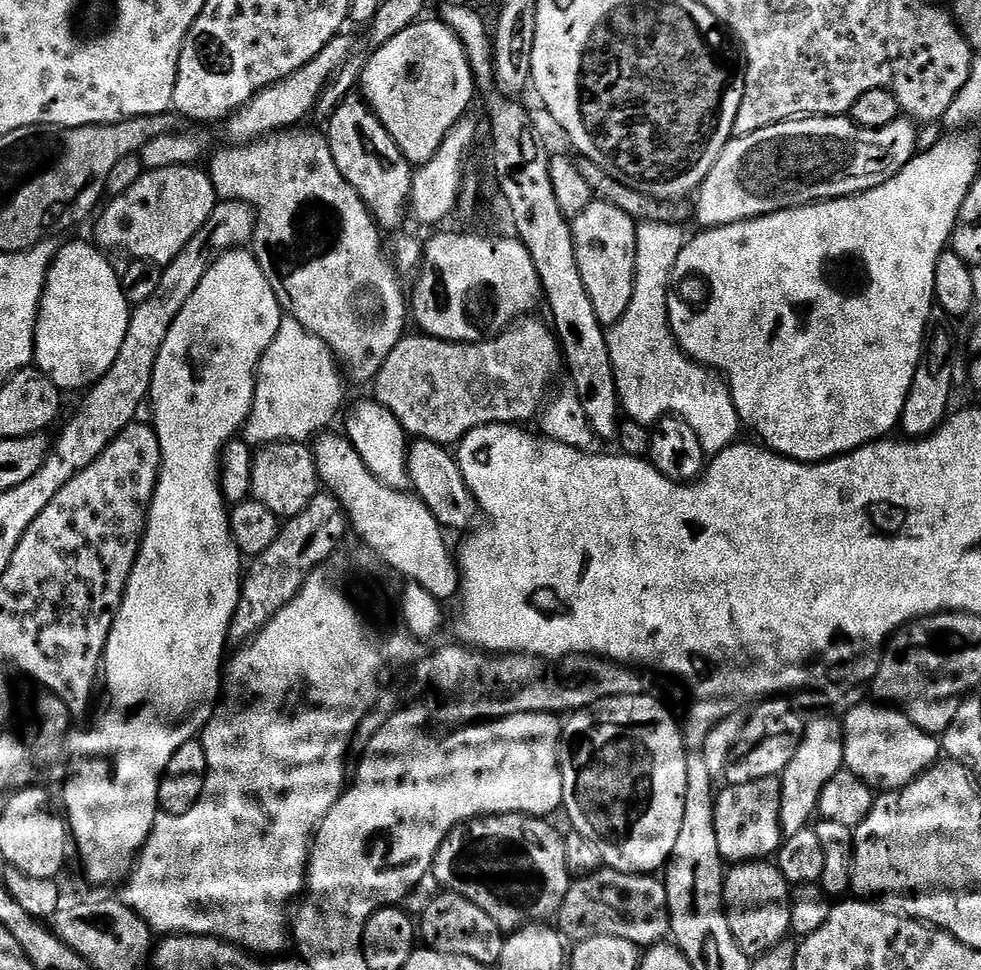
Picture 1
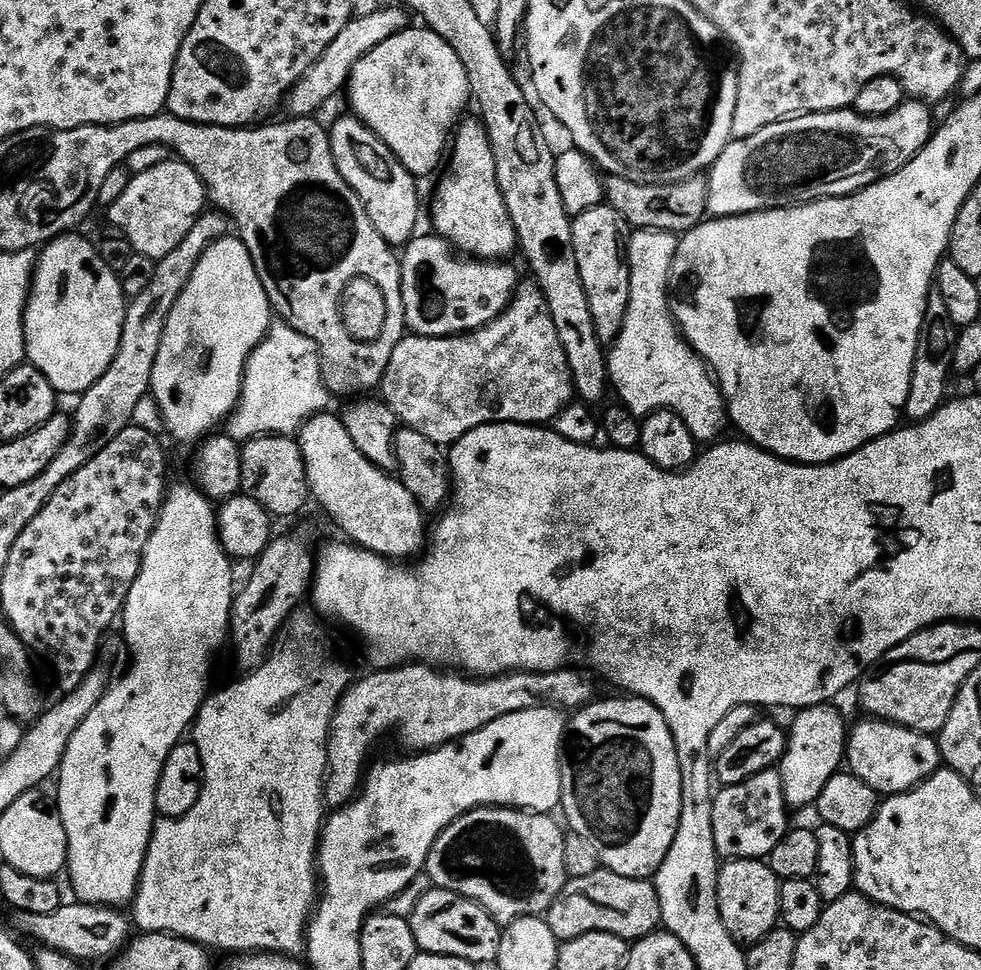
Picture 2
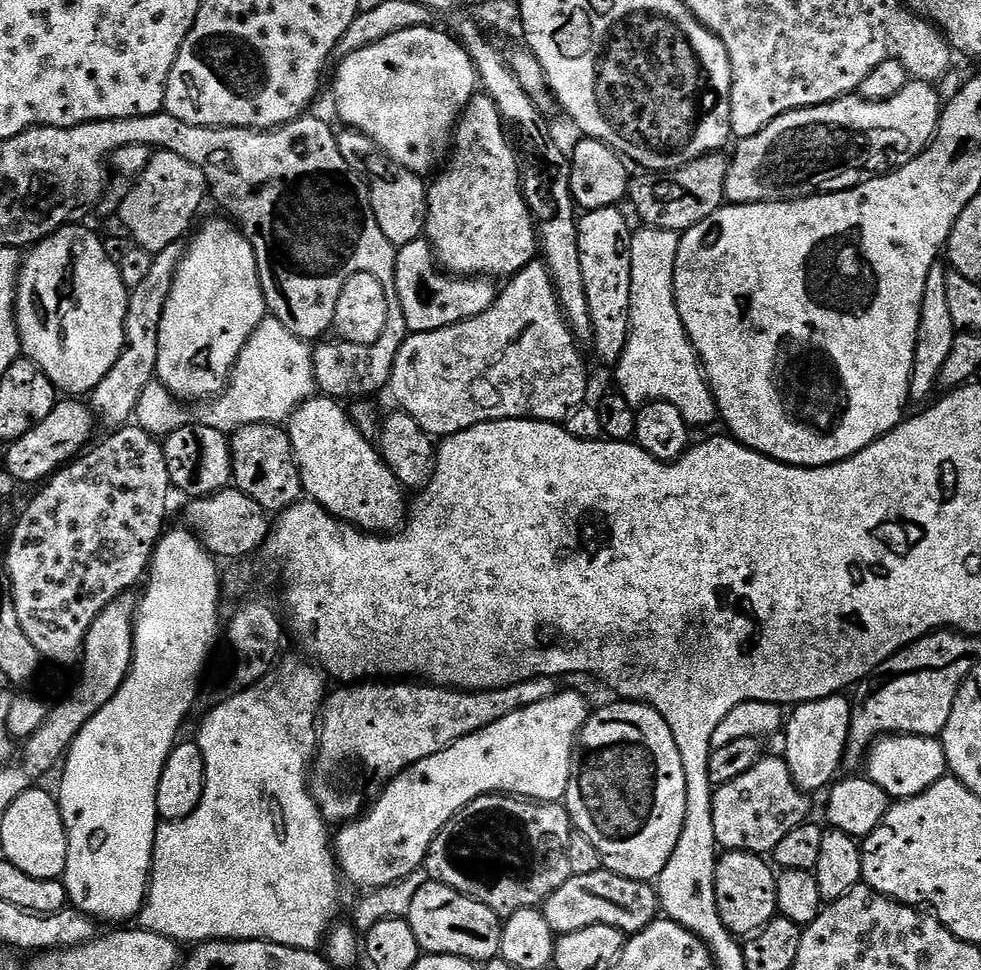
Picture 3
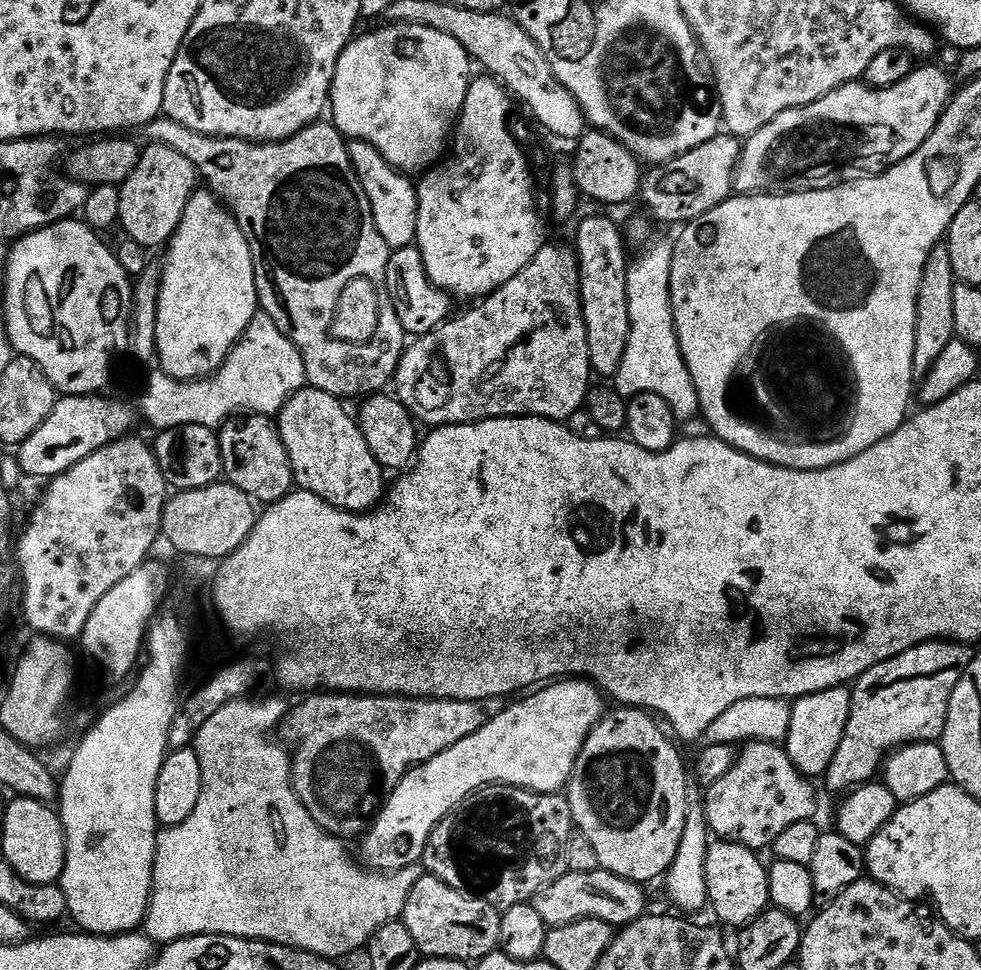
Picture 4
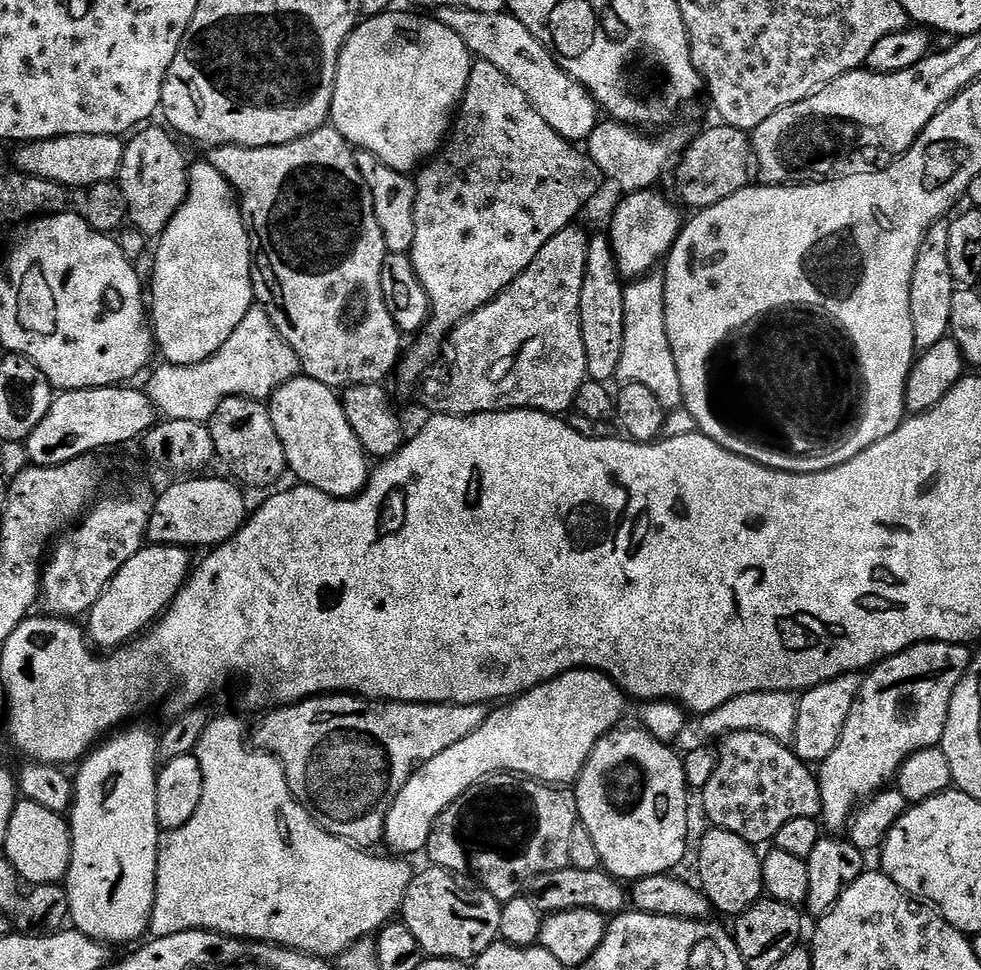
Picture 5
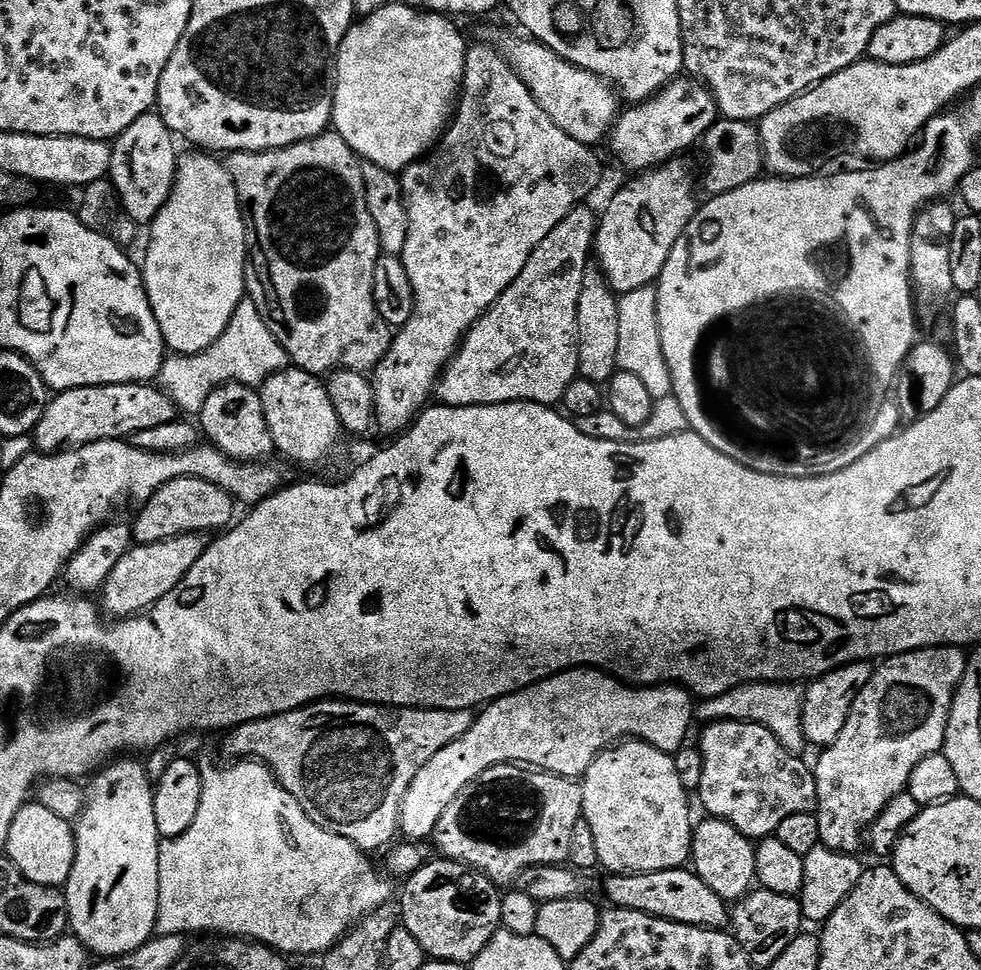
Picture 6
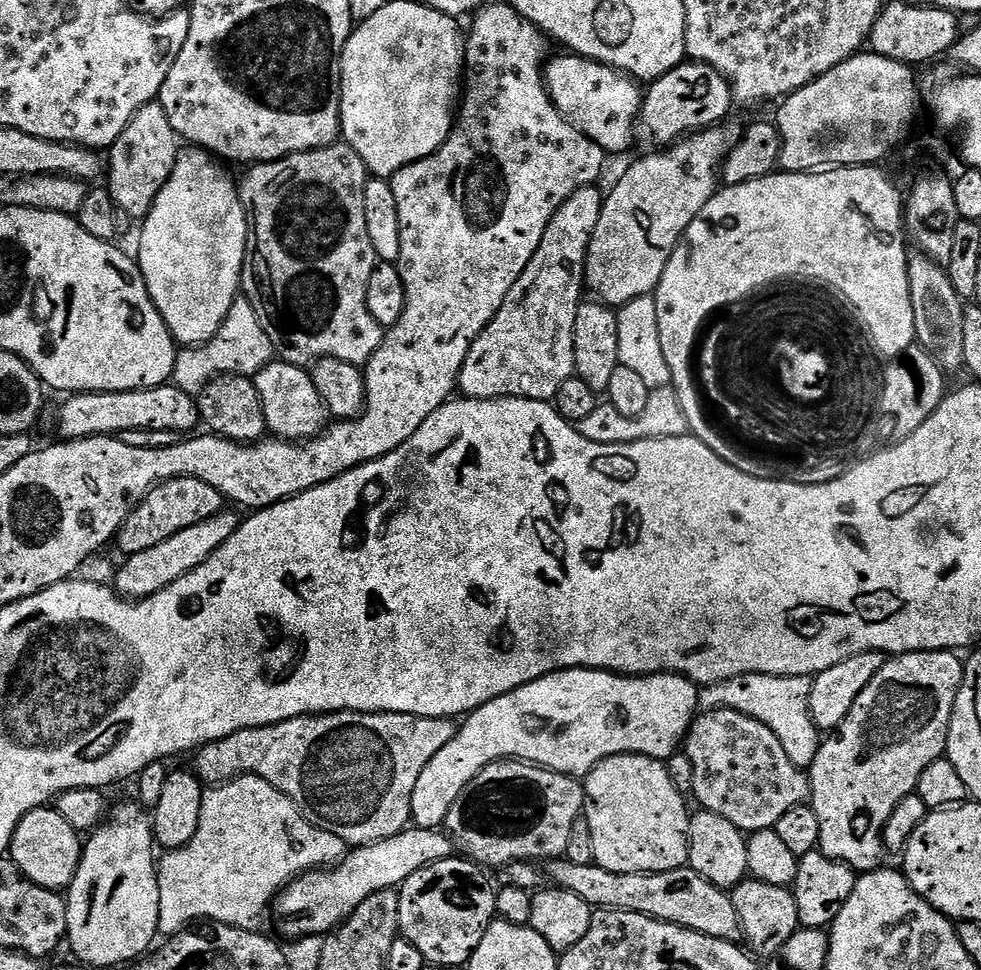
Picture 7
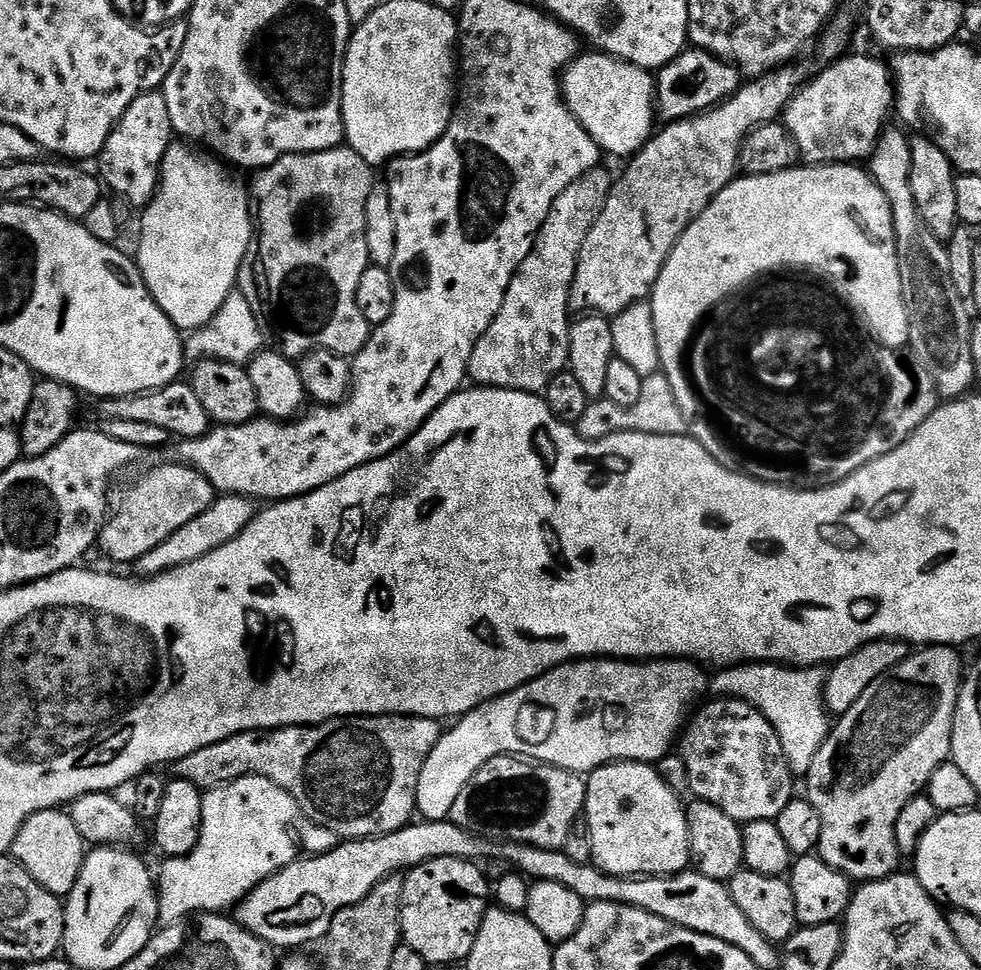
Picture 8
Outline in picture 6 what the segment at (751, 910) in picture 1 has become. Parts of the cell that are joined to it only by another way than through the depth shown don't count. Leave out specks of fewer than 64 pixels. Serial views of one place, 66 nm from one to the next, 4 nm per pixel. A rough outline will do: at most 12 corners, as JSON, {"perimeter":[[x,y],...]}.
{"perimeter":[[704,818],[691,867],[726,902],[756,884],[756,850],[730,822]]}

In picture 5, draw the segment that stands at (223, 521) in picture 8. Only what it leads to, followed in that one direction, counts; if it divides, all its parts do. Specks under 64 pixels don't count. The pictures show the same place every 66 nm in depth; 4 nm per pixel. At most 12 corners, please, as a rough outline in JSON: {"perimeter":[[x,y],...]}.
{"perimeter":[[140,548],[86,614],[100,650],[132,643],[169,608],[194,560]]}

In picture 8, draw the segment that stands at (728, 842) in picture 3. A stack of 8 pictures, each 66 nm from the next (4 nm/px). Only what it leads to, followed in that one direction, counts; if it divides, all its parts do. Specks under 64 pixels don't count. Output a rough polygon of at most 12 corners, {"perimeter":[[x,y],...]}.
{"perimeter":[[712,698],[678,740],[689,793],[775,821],[794,777],[774,726]]}

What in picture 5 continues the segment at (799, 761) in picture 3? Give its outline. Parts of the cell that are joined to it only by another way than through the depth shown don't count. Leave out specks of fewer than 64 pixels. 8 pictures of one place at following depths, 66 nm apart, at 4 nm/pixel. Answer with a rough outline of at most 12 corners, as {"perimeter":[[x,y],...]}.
{"perimeter":[[851,672],[799,697],[791,743],[819,766],[838,746],[858,698]]}

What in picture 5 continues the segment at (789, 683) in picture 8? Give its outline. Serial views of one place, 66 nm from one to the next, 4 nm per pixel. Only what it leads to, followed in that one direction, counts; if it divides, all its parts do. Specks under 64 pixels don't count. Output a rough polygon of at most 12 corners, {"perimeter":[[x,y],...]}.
{"perimeter":[[795,692],[738,694],[685,723],[685,745],[742,730],[791,745]]}

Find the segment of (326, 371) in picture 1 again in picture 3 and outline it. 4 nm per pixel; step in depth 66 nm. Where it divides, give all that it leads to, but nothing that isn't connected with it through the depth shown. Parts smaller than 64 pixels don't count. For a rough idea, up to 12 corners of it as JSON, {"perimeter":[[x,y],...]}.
{"perimeter":[[271,314],[202,422],[283,425],[317,391],[313,349]]}

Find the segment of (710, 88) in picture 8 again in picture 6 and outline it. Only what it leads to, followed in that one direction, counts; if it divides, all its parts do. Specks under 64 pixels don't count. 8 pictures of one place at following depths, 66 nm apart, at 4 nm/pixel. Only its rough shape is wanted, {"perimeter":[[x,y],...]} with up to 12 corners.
{"perimeter":[[677,78],[621,111],[612,152],[643,174],[701,143],[720,116]]}

